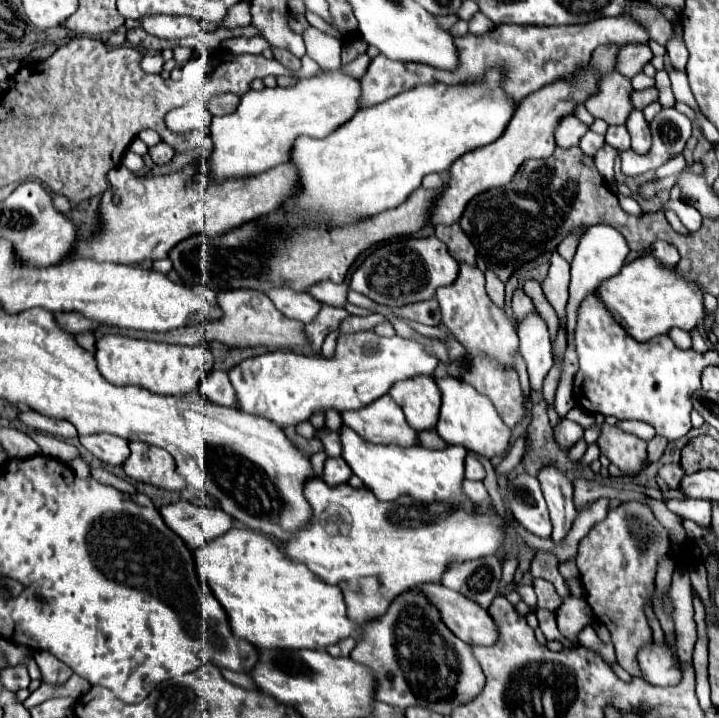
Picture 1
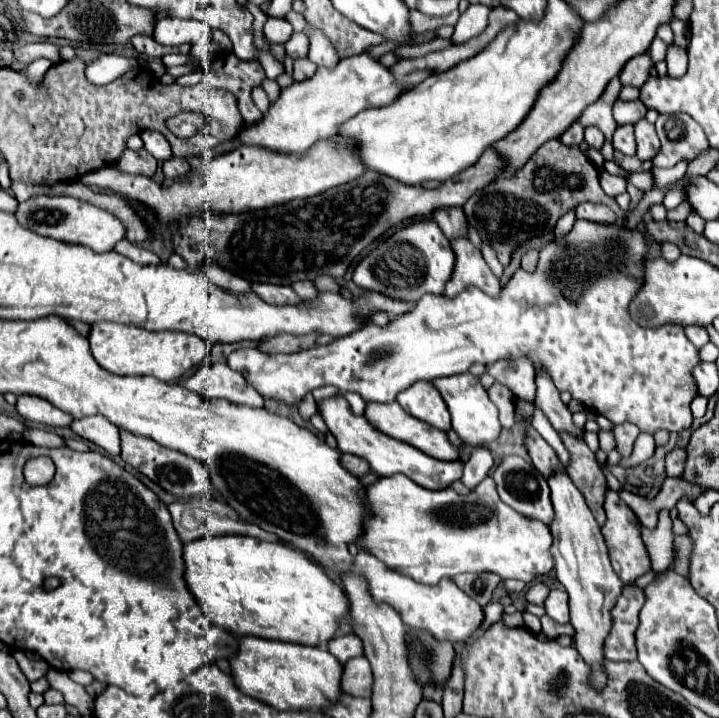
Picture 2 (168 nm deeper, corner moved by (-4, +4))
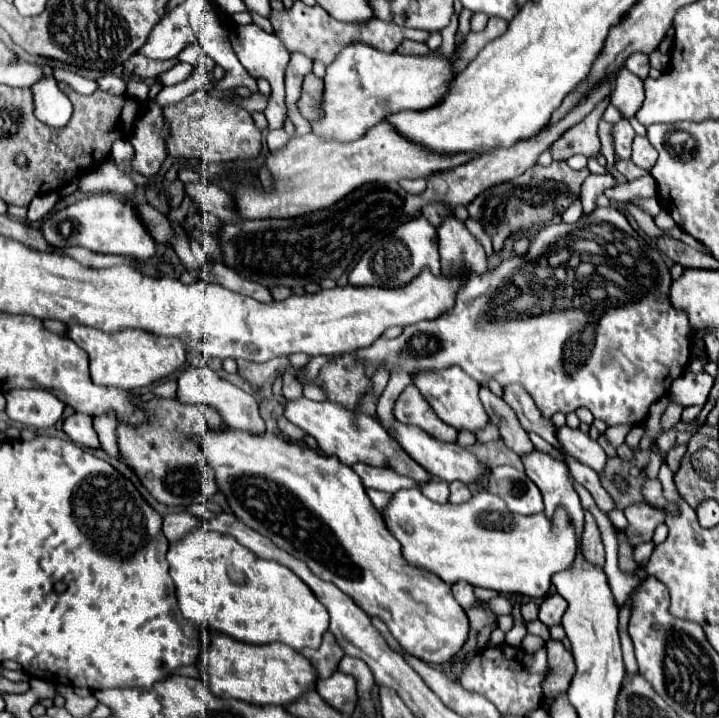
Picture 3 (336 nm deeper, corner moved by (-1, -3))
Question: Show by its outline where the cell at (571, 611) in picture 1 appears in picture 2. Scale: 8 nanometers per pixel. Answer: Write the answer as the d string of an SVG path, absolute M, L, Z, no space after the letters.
M552 590L546 598L546 614L556 620L558 624L570 622L570 608L568 608L568 594L564 590Z

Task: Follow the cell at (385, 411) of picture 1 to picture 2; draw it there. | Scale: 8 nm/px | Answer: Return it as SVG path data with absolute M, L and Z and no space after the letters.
M398 402L368 404L364 416L382 434L398 438L402 442L410 442L410 446L430 454L432 458L438 460L458 458L458 450L448 442L446 432L440 432L434 426L426 426L426 422L420 422L418 418L404 412L402 406L398 406Z

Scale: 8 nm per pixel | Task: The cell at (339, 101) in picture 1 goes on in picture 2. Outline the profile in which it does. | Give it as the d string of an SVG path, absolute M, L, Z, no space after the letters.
M366 52L342 58L334 68L318 68L308 80L294 82L280 90L280 96L270 102L260 122L242 126L238 140L242 144L260 146L278 154L302 154L314 142L336 134L336 126L356 116L360 110L386 106L402 92L402 84L394 80L390 70Z

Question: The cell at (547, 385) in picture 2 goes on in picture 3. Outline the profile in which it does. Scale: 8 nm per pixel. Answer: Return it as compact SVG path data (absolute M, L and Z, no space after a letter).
M559 427L557 433L559 433L559 441L567 449L567 453L571 453L577 461L585 463L587 467L595 469L599 475L603 473L607 455L597 441L593 441L583 431L573 431L571 427Z

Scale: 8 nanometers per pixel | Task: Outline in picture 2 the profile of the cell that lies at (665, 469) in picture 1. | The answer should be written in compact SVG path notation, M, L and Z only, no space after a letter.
M682 448L672 450L672 452L666 456L666 474L668 474L668 476L682 476L684 464L686 464L686 452L684 452Z

